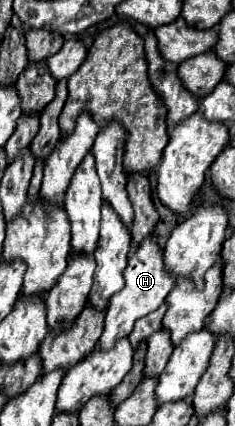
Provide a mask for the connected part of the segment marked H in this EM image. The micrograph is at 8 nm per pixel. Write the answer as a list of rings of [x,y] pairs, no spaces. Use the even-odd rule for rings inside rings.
[[[149,234],[129,256],[129,264],[123,270],[123,278],[125,278],[125,286],[111,296],[109,306],[107,306],[107,316],[105,316],[105,330],[103,336],[99,340],[99,346],[103,350],[109,350],[115,340],[129,336],[133,330],[133,324],[147,316],[149,312],[157,310],[161,302],[165,302],[165,296],[169,294],[169,290],[175,286],[175,278],[173,274],[165,268],[163,264],[163,248],[157,242],[157,236]]]

